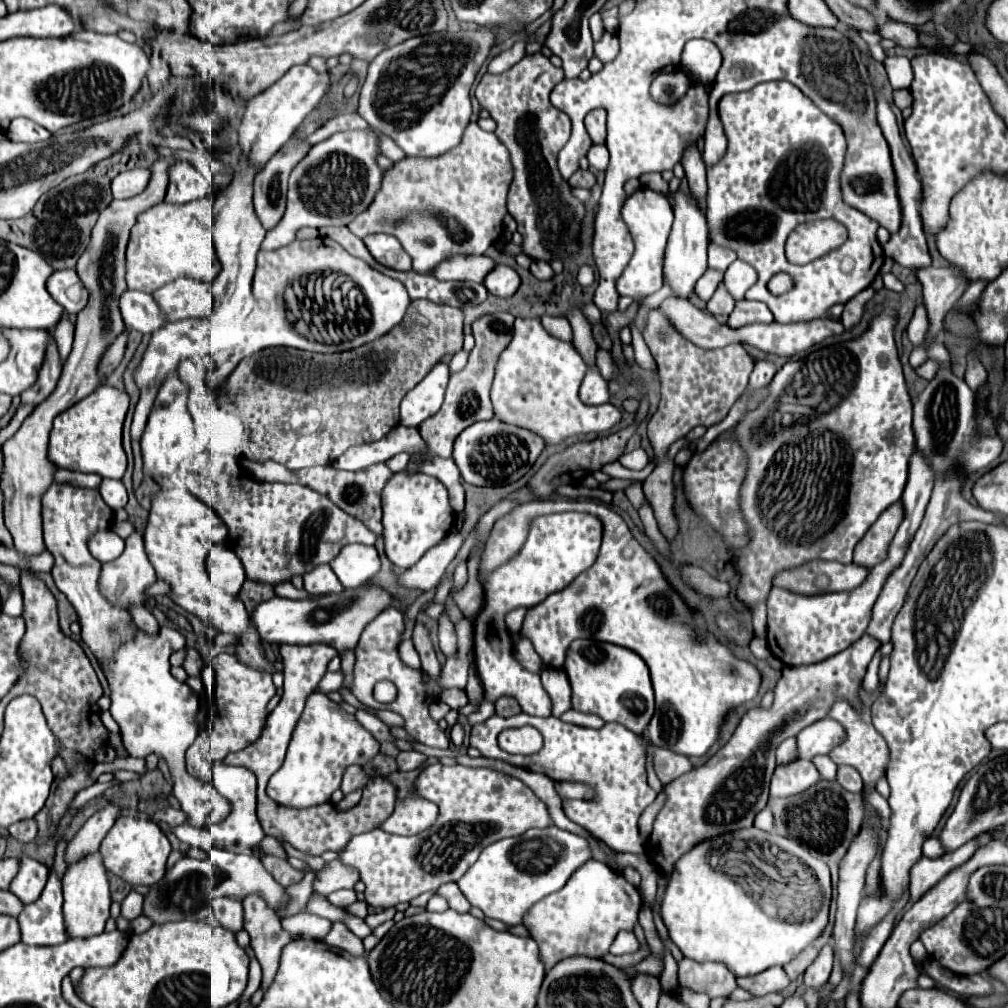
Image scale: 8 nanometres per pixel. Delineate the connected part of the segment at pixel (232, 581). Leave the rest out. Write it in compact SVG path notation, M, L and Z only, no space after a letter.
M214 545L206 559L210 581L218 587L222 587L226 593L238 593L246 575L242 569L242 561L226 547L226 545Z

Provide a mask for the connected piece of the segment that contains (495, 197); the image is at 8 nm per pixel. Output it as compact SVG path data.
M470 123L464 131L462 143L448 151L442 157L422 159L422 157L404 157L394 163L390 171L384 171L382 187L374 203L358 215L348 229L356 237L368 233L388 233L400 239L412 257L412 269L418 273L430 273L442 261L456 255L484 255L484 251L498 239L502 233L502 219L506 211L506 195L512 181L512 165L506 147L498 141L494 133L482 131L478 123Z

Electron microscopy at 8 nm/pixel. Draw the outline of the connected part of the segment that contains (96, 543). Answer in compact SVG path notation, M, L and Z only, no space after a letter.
M108 529L108 531L98 531L96 535L92 535L88 547L90 547L90 553L94 553L94 557L98 561L108 563L122 555L124 541L114 531Z

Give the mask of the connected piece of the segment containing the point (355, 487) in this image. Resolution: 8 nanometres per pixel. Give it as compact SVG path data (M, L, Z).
M246 461L244 467L260 481L282 481L282 483L300 483L306 485L322 495L326 495L332 503L336 503L338 507L342 507L348 515L360 519L370 531L374 531L376 535L382 535L382 507L380 507L380 493L384 489L384 485L390 481L390 477L394 475L386 463L378 463L372 465L368 469L362 471L336 471L332 465L328 467L310 467L310 469L302 469L298 473L290 473L288 469L284 469L282 465L276 465L272 461L268 463L254 463L254 461Z

